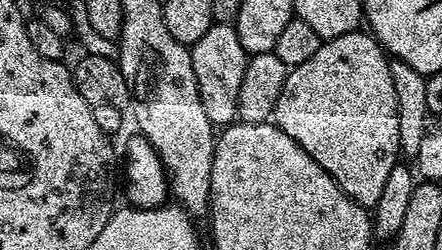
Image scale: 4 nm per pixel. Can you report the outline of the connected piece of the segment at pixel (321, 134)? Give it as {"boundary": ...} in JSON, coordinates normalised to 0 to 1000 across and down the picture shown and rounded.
{"boundary":[[[803,124],[787,140],[769,140],[749,164],[731,164],[724,204],[715,204],[715,220],[706,220],[706,236],[692,240],[690,252],[679,252],[667,276],[649,288],[647,328],[633,364],[633,396],[624,412],[615,472],[618,496],[638,516],[643,540],[658,548],[697,624],[715,636],[715,652],[724,652],[724,668],[733,668],[733,684],[742,684],[742,700],[756,708],[756,728],[799,804],[808,804],[810,816],[830,828],[844,828],[855,808],[860,780],[869,764],[869,732],[878,732],[878,696],[887,684],[887,668],[903,656],[905,644],[905,600],[900,592],[905,572],[905,476],[900,472],[900,416],[896,412],[896,348],[887,348],[882,252],[885,232],[873,200],[857,180],[855,152],[828,124]]]}

